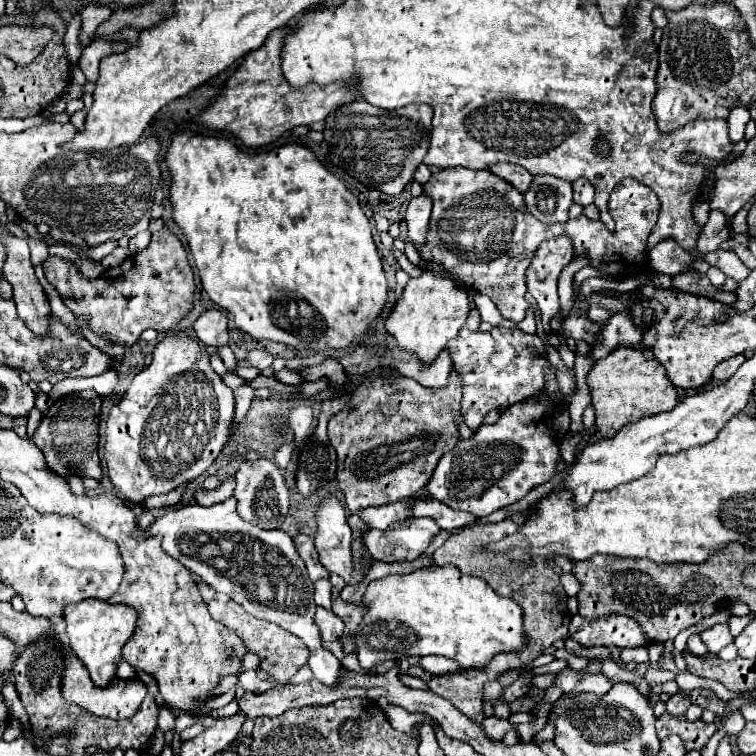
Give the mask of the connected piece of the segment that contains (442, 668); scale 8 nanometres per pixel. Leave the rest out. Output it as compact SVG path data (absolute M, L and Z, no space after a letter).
M422 657L420 659L420 667L424 667L426 671L434 673L434 675L442 675L442 673L452 673L452 671L462 671L458 667L458 663L444 659L444 657Z

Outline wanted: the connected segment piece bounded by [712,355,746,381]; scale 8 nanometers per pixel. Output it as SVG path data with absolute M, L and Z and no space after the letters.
M734 355L734 357L724 359L722 363L718 363L718 365L714 367L712 377L718 379L718 381L728 381L728 379L738 371L738 367L740 367L744 361L746 361L744 355Z

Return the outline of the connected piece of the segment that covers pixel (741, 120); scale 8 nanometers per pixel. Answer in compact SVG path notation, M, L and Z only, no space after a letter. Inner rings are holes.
M736 107L732 109L730 117L728 117L728 125L730 125L730 139L734 143L738 143L740 139L744 139L744 127L750 121L750 113L746 107Z

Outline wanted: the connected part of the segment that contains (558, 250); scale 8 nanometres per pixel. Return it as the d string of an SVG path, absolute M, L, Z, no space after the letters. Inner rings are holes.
M566 235L554 237L550 241L544 241L540 249L536 251L536 257L532 259L532 265L528 267L528 293L536 299L540 309L540 321L548 335L552 335L550 321L560 311L558 305L558 293L556 283L560 271L574 259L574 245L572 239Z

